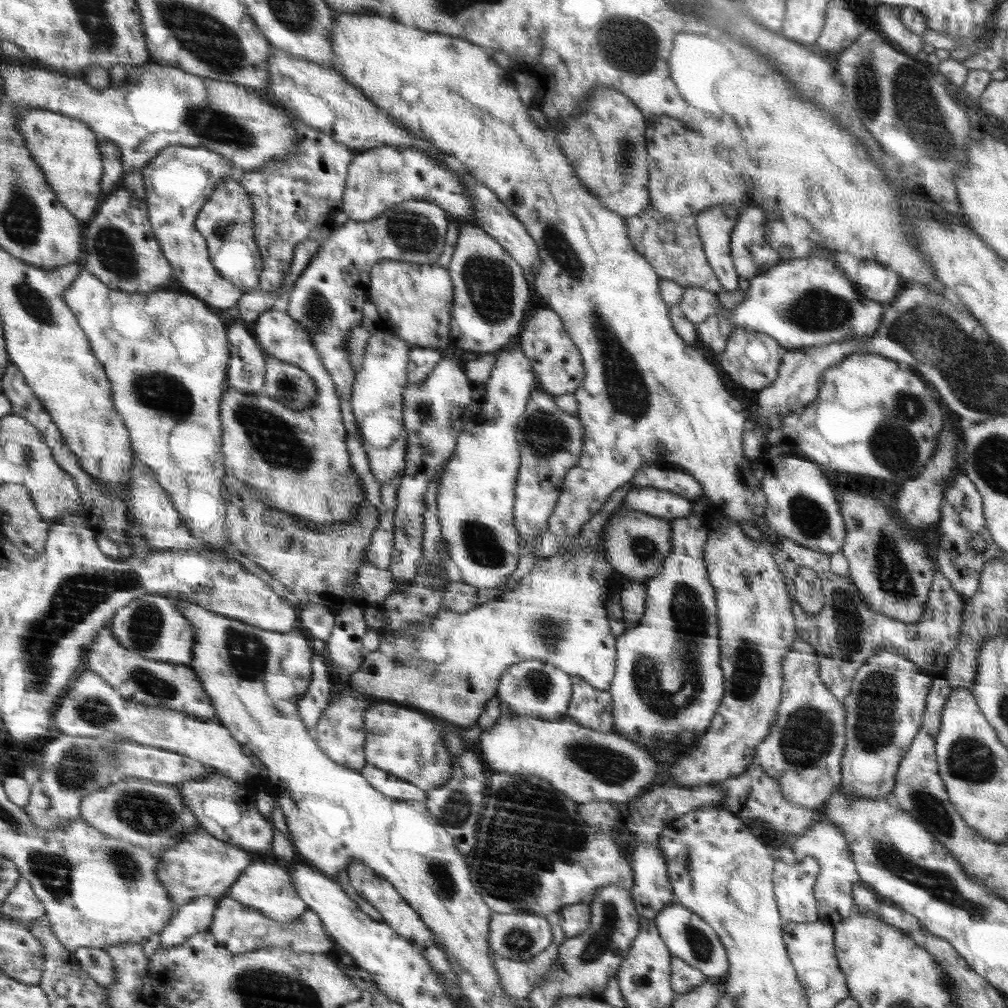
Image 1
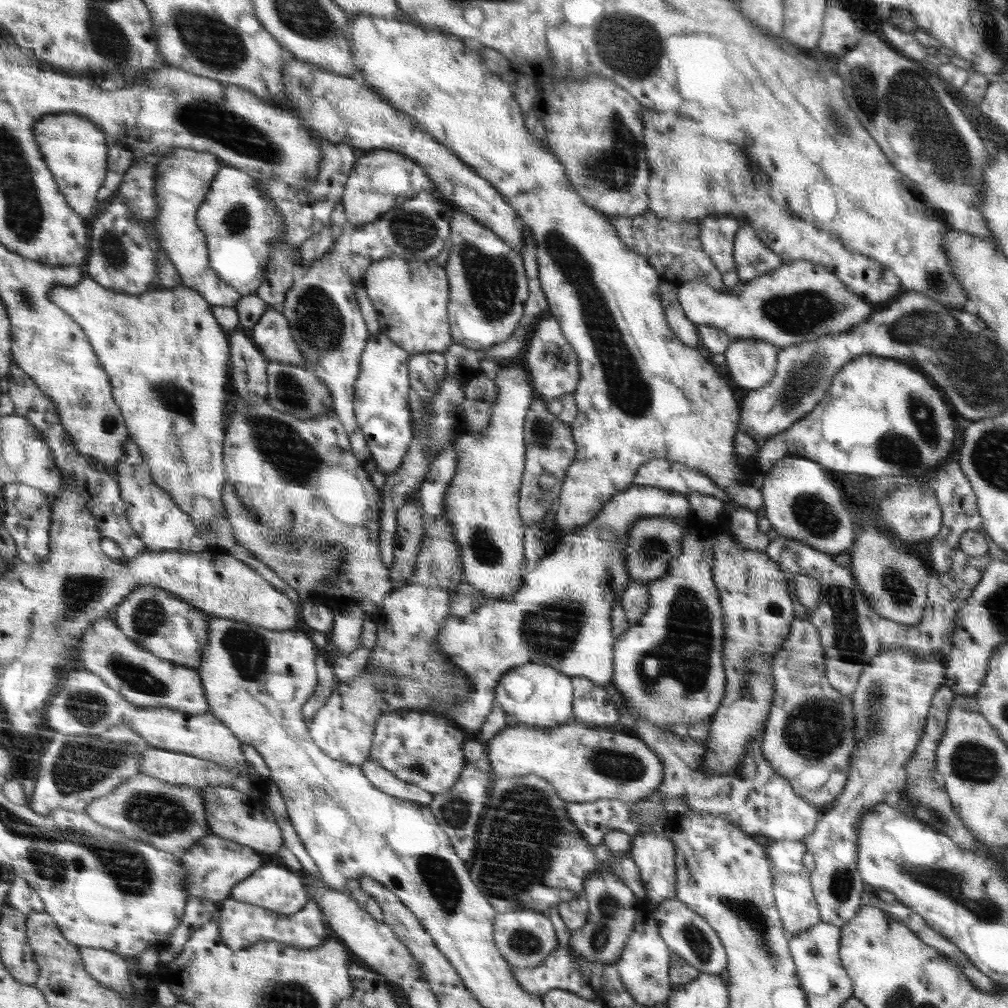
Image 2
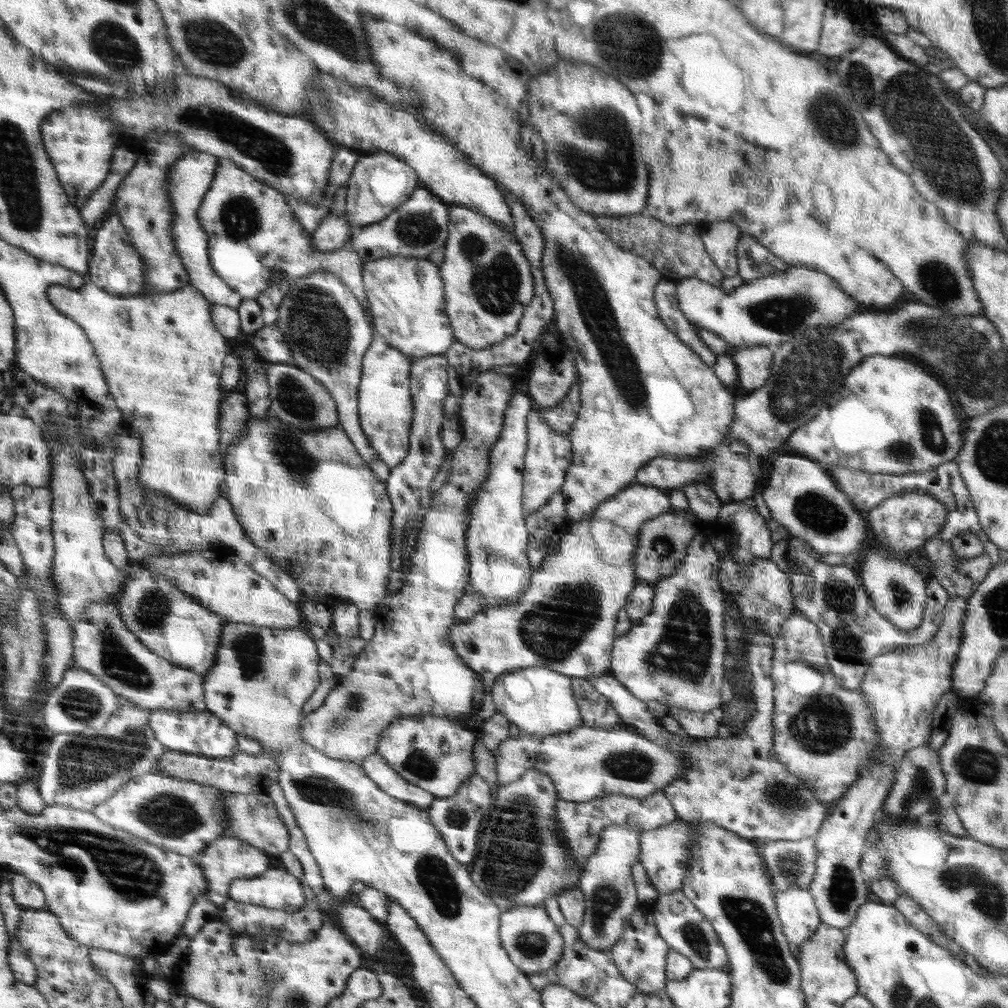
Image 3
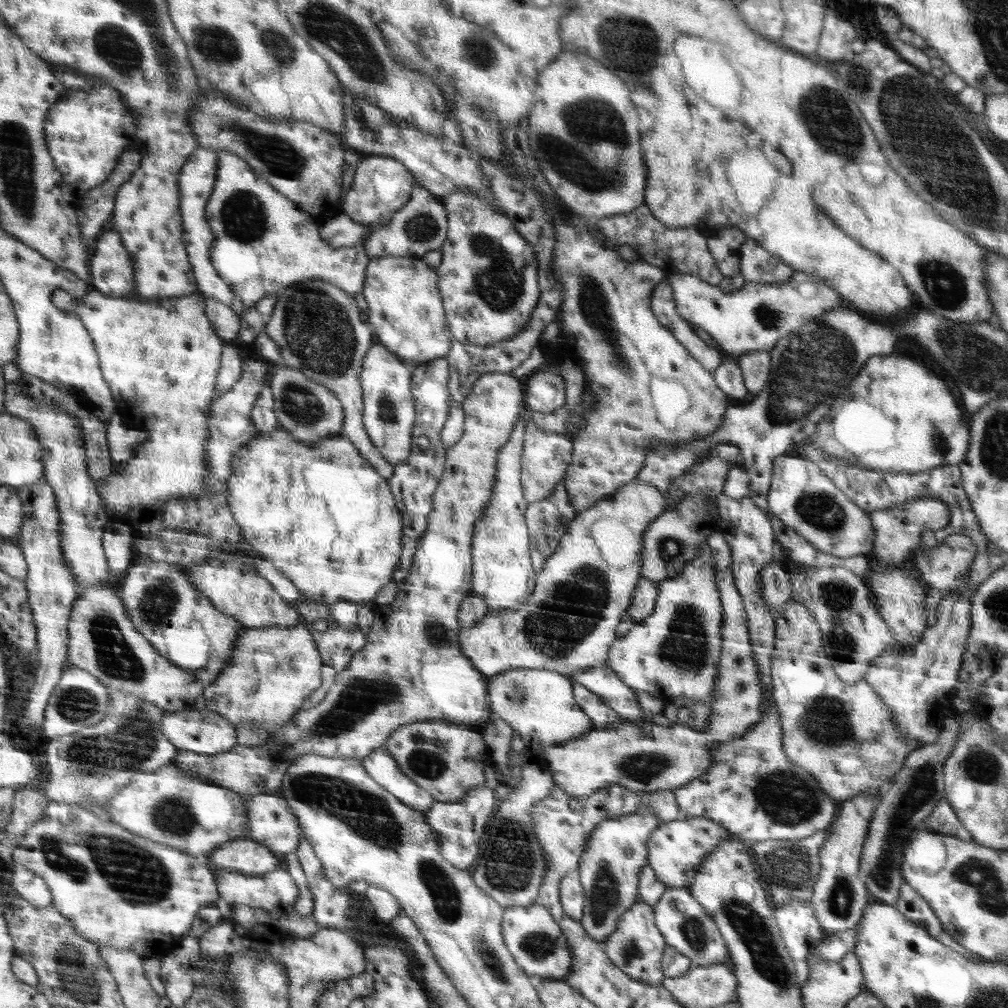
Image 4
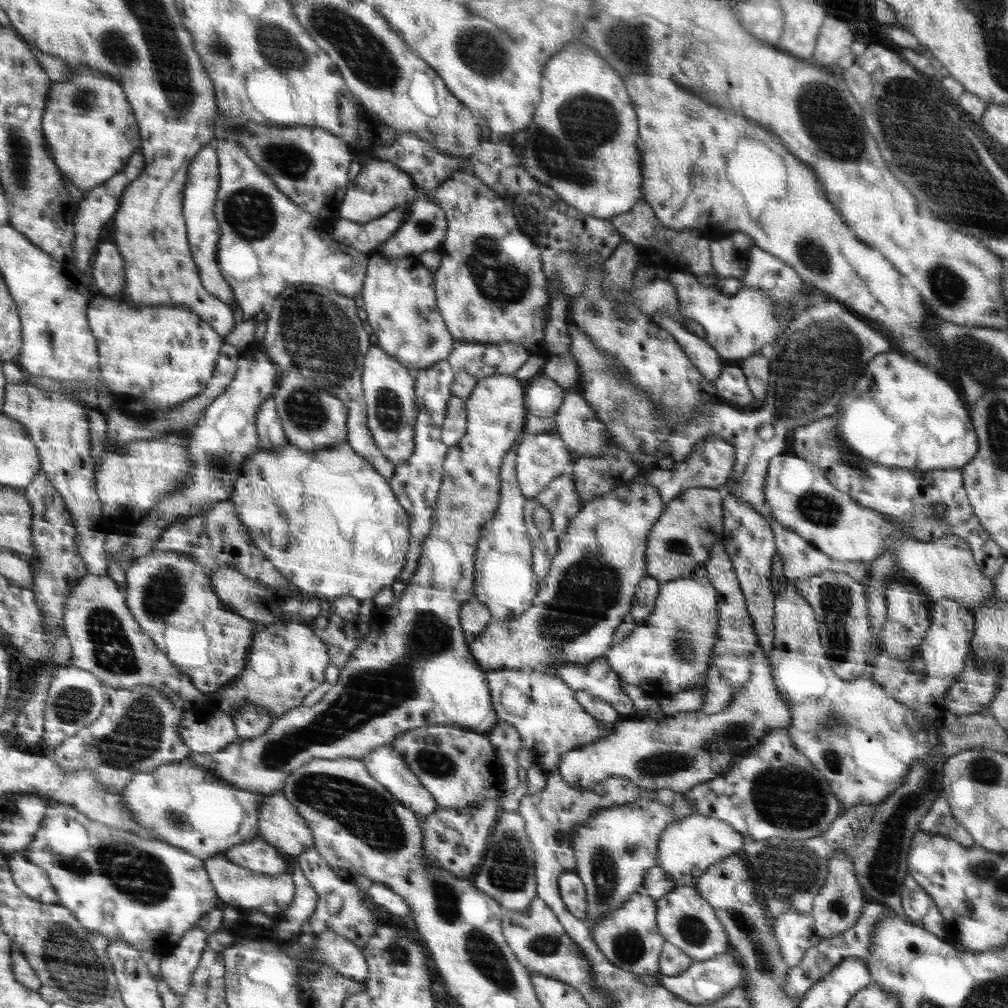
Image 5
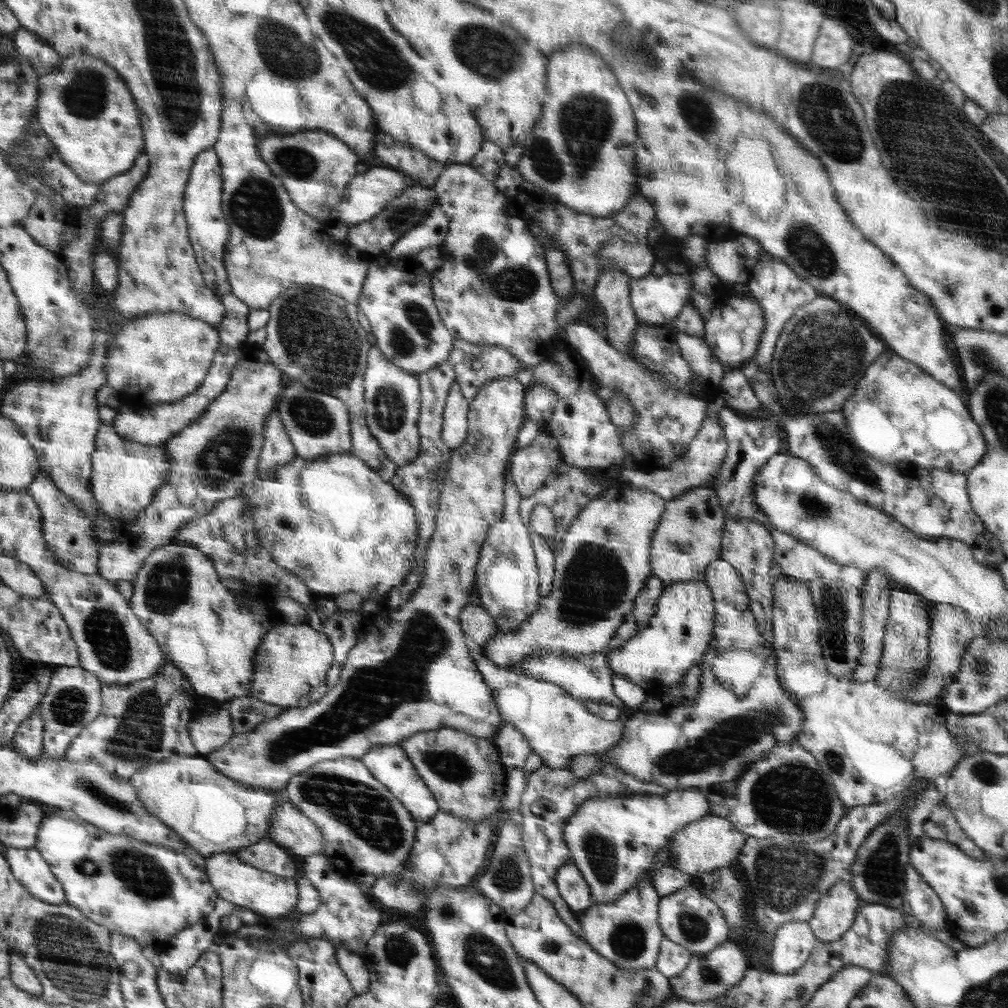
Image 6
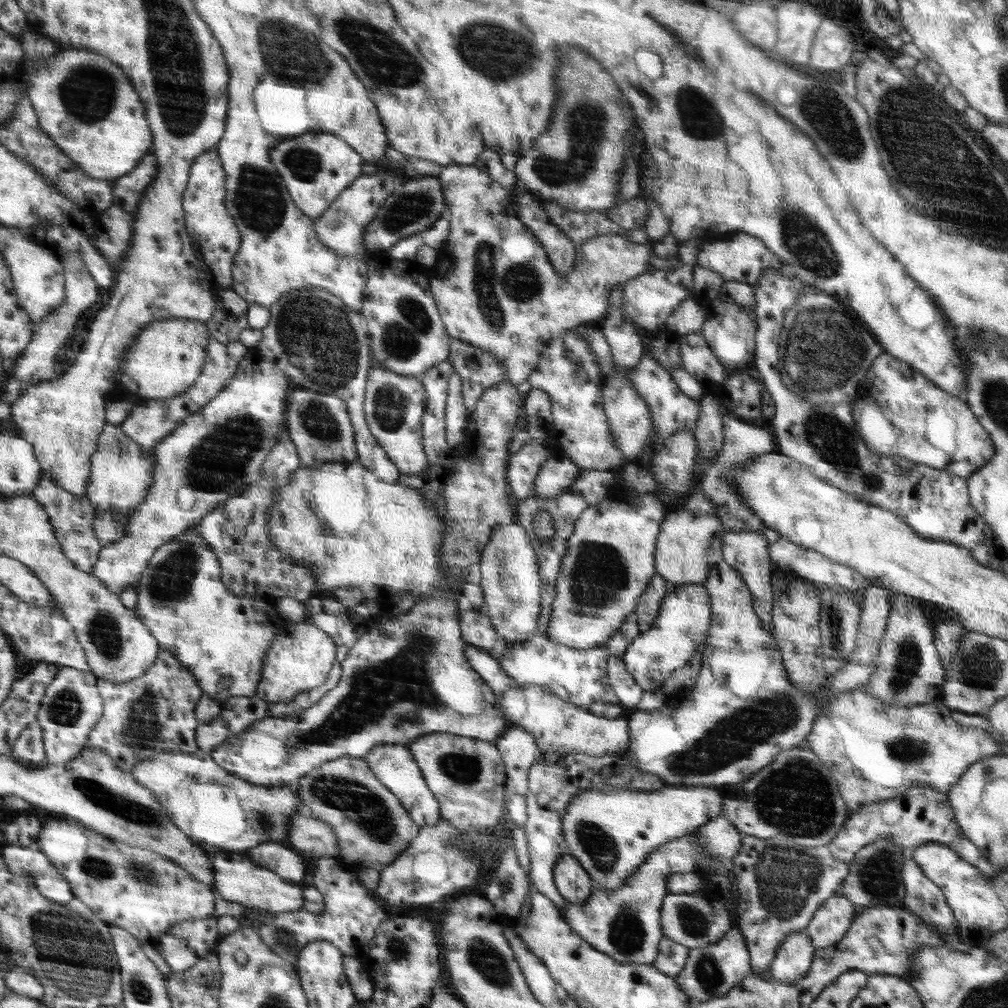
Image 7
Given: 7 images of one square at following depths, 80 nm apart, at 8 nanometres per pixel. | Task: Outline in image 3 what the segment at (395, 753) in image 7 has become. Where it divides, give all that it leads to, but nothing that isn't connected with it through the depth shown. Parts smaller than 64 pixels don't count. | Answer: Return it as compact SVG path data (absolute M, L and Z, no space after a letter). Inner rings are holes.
M377 753L363 761L361 766L371 777L372 782L393 798L424 810L427 810L435 801L434 795L423 790L422 787L415 786L414 783L407 782L405 778L392 770L392 767L388 766L386 759L382 759Z

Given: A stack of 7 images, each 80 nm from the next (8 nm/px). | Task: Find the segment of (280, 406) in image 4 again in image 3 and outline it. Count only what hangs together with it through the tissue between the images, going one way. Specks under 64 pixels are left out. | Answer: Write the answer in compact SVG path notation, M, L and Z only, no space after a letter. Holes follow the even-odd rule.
M272 363L268 365L268 383L271 391L269 412L284 422L305 431L323 429L339 424L338 407L331 393L304 369L290 363Z

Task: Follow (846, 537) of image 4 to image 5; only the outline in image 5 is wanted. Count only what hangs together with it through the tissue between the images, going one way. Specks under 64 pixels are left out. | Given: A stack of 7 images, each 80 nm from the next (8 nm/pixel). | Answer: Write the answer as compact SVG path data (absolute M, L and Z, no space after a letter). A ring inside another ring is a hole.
M782 454L771 460L764 494L776 523L793 530L830 558L841 561L862 561L870 565L876 557L879 557L879 554L892 553L895 558L895 575L914 581L916 586L920 586L934 602L942 599L957 600L970 607L972 611L989 603L993 595L993 577L980 572L979 567L975 564L972 549L966 540L956 535L944 535L935 541L920 542L919 539L913 537L910 531L901 530L901 528L894 527L892 523L888 523L888 515L864 507L851 495L841 491L819 467L813 462L808 462L807 459Z

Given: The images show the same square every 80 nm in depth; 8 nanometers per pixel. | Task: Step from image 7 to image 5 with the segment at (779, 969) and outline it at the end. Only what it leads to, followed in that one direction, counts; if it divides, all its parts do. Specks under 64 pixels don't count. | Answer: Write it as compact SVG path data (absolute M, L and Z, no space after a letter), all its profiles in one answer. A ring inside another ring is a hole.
M789 908L776 917L775 934L784 962L792 968L798 966L805 952L822 939L814 928L810 914Z

